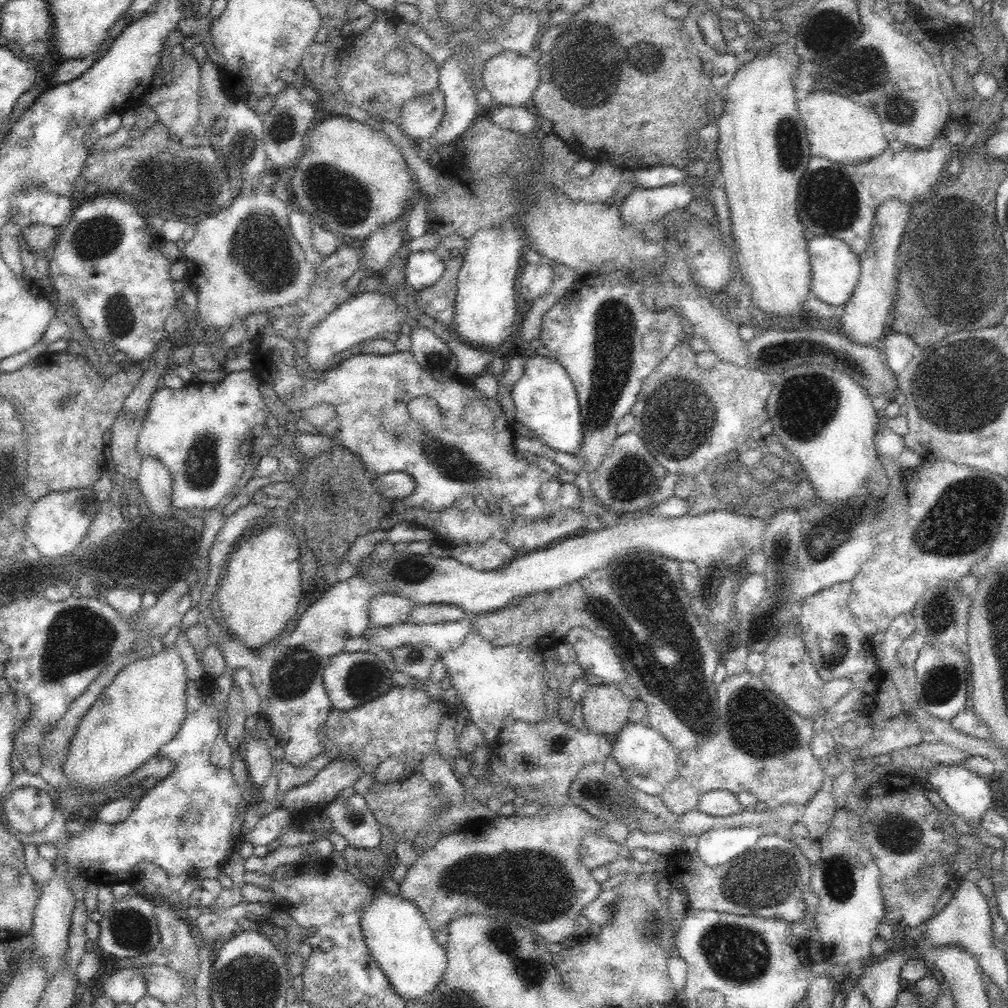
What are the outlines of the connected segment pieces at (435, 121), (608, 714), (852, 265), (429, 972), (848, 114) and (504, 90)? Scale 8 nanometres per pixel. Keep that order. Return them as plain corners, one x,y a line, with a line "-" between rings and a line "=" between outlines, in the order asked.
436,89
412,97
402,105
397,126
404,136
432,140
445,111
444,93
=
589,686
580,702
584,726
596,734
619,733
628,723
632,701
623,694
623,686
=
816,236
810,239
808,253
810,253
810,263
812,263
812,285
810,287
812,298
823,310
846,304
860,281
860,255
852,251
852,247
842,239
832,238
832,236
=
384,891
364,908
360,925
370,953
398,996
420,1001
440,984
447,966
446,949
438,944
416,905
=
797,92
795,99
805,124
811,157
824,156
839,164
859,164
881,156
889,148
880,118
866,106
830,92
=
514,51
491,56
482,69
482,83
496,105
524,105
541,79
536,55
524,56

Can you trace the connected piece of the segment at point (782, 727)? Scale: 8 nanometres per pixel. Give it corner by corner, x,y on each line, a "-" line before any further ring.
744,672
744,674
740,674
739,676
726,676
724,682
717,686
717,700
719,702
719,720
721,722
718,732
714,736
704,739
702,744
693,746
694,748
690,748
690,750
682,750
682,752
679,752
677,763
678,774
686,782
689,782
701,795
711,790
725,790
735,795
739,792
751,792
758,801
764,802
771,811
784,806
784,804
795,804
802,808
803,805
810,802
814,794
820,790
825,776
824,762
819,761
819,759
814,756
810,747
812,738
816,734
812,727
813,720
810,719
810,717
802,716
790,710
790,708
784,704
784,701
780,700
780,698
774,695
768,688
765,688
760,676
751,674
750,672

